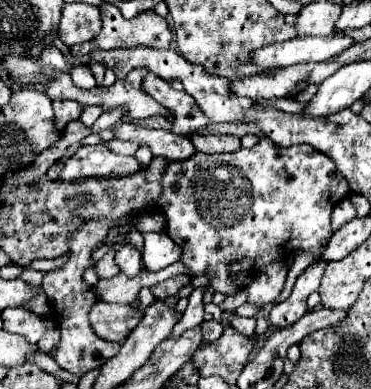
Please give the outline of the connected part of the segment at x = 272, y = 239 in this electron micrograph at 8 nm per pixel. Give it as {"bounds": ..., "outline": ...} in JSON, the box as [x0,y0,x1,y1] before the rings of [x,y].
{"bounds":[160,137,350,295],"outline":[[[268,137],[260,139],[252,149],[240,149],[232,155],[206,155],[196,153],[192,159],[184,163],[168,163],[168,171],[164,173],[164,195],[160,197],[160,211],[168,219],[166,233],[174,243],[178,243],[182,251],[182,263],[188,265],[196,275],[208,271],[212,279],[210,285],[224,293],[234,295],[238,287],[230,283],[230,277],[248,271],[256,273],[260,267],[266,267],[272,261],[284,261],[292,251],[310,251],[316,261],[320,259],[324,247],[322,241],[328,241],[330,231],[330,215],[336,205],[336,187],[340,185],[340,199],[350,195],[348,181],[344,175],[336,175],[336,165],[324,153],[314,147],[302,143],[294,147],[280,147],[272,143]]]}

